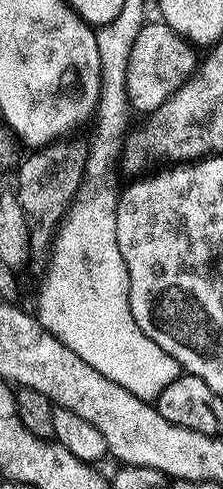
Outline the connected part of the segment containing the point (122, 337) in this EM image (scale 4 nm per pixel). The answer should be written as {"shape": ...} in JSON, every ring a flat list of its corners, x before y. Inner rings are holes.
{"shape":[[104,185,84,189,80,205,69,205,51,242,52,262,40,285,35,316,78,359,86,359,94,371,114,379,126,391,154,399,174,379,182,376,179,363,138,327,130,311,128,272,118,251,116,199,118,193,104,193]]}

